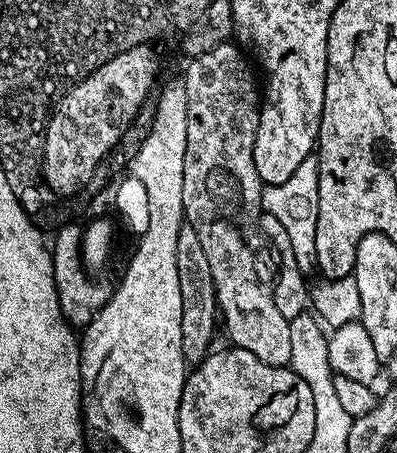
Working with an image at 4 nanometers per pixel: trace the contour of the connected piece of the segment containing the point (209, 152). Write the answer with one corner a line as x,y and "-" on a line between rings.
233,42
222,43
203,55
195,54
186,67
184,82
188,97
188,145
184,149
184,197
182,213
185,222
190,223
200,239
201,248
208,257
209,268
217,273
217,310
221,322
226,322
230,343
252,353
260,361
273,367
284,367
292,357
292,333
290,320
280,313
274,304
274,296
258,284
258,275
250,271
254,267
254,251
250,248
250,238
258,215
263,214
263,182
256,173
254,142
258,132
258,112
260,110
260,87
254,84
254,75
248,64
242,60
239,48

